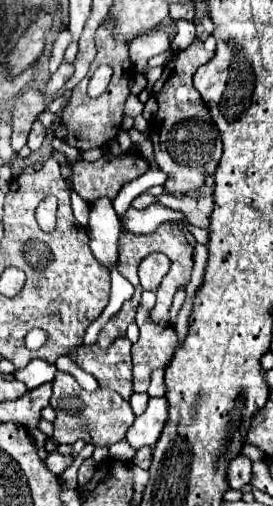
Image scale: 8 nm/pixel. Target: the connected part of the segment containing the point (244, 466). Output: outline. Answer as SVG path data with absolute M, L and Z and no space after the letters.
M239 455L235 457L235 461L231 461L231 469L227 473L231 489L241 489L251 481L251 467L253 467L253 461L245 455Z

